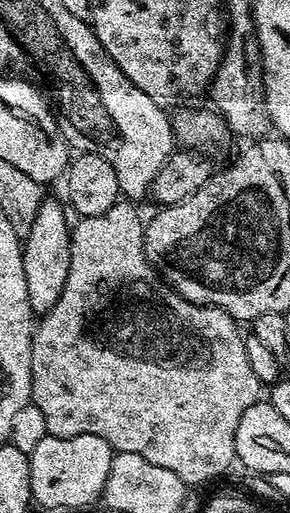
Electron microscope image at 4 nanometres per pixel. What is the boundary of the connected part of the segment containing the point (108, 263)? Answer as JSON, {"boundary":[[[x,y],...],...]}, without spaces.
{"boundary":[[[118,201],[106,213],[86,215],[77,218],[71,224],[72,244],[70,245],[70,273],[66,273],[66,285],[58,301],[54,301],[54,309],[39,316],[32,332],[32,398],[40,410],[40,419],[44,422],[44,431],[54,437],[78,437],[93,435],[102,437],[112,446],[113,452],[125,451],[138,453],[138,457],[146,457],[150,465],[162,465],[162,469],[170,469],[170,473],[178,473],[178,477],[186,485],[192,483],[208,483],[216,479],[231,463],[237,462],[236,434],[238,421],[242,421],[242,413],[250,409],[261,398],[262,384],[254,377],[254,369],[250,369],[250,361],[246,361],[244,352],[245,336],[240,335],[237,320],[232,318],[221,307],[203,307],[197,303],[188,303],[172,287],[160,278],[155,267],[148,262],[144,252],[145,220],[135,211],[128,201]]]}

